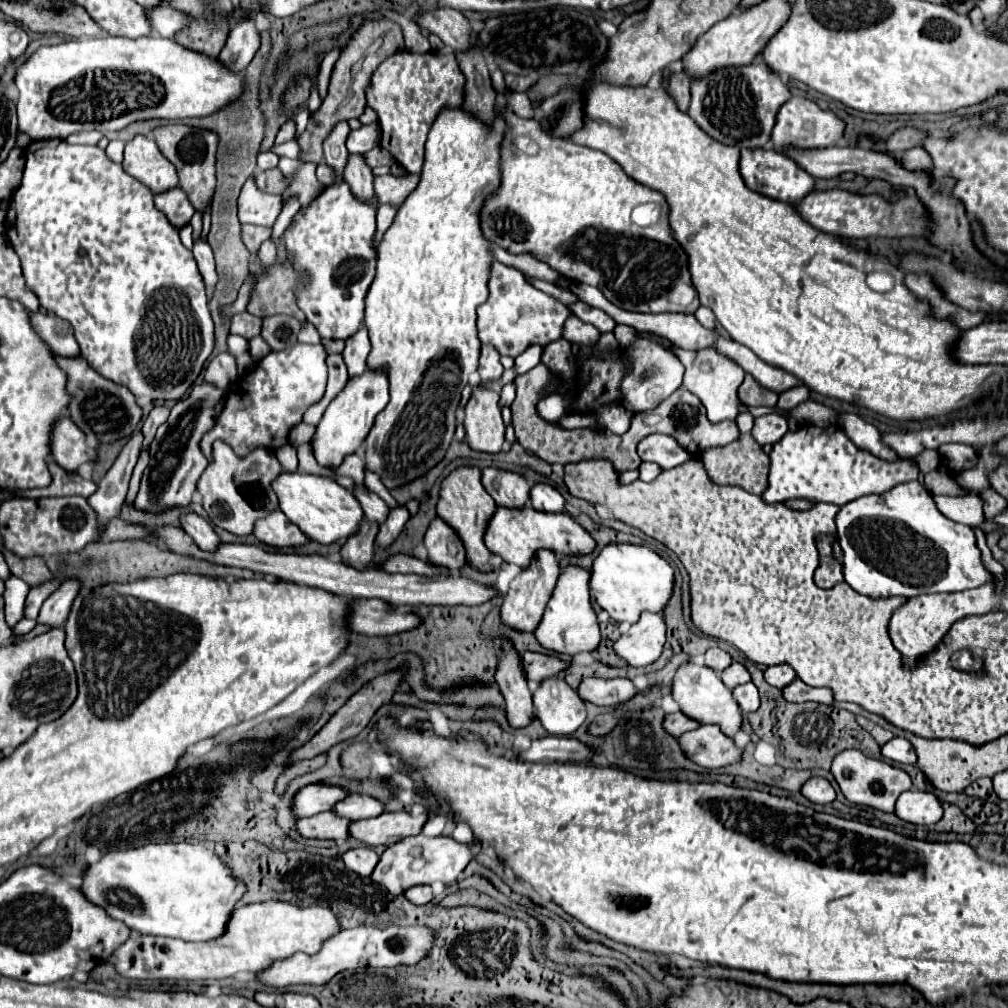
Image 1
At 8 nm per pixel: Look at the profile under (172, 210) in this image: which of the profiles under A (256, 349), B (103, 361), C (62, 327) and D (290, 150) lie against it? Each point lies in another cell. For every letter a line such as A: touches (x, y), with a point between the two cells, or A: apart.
A: apart
B: touches (163, 214)
C: apart
D: apart

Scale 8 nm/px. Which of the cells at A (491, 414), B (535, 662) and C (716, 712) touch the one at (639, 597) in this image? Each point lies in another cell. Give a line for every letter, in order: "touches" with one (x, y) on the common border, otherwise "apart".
A: apart
B: apart
C: apart

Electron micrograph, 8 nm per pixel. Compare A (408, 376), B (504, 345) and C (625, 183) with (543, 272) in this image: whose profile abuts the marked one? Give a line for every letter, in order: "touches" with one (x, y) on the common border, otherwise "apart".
A: touches (491, 254)
B: touches (510, 265)
C: touches (534, 257)

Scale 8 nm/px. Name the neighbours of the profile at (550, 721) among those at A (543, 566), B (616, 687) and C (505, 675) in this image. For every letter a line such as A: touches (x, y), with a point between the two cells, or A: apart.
A: apart
B: touches (579, 697)
C: touches (533, 706)

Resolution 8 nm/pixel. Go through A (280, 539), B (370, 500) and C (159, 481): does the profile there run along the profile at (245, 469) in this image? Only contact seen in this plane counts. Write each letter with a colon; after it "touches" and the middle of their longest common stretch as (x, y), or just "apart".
A: touches (263, 517)
B: apart
C: touches (198, 479)

